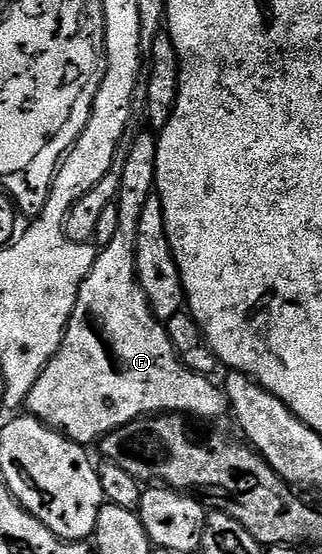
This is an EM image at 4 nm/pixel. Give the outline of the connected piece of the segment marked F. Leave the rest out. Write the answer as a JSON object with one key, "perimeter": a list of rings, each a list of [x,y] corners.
{"perimeter":[[[149,134],[139,135],[129,154],[124,155],[121,193],[116,200],[119,228],[111,242],[97,250],[97,261],[79,288],[77,306],[73,309],[69,327],[65,329],[65,338],[45,371],[37,376],[35,388],[31,388],[29,393],[28,413],[77,443],[100,443],[106,434],[112,434],[138,418],[158,414],[194,414],[197,418],[217,418],[227,410],[222,387],[218,383],[216,386],[206,375],[191,372],[191,368],[181,363],[181,357],[175,352],[165,331],[165,322],[154,316],[153,308],[137,281],[139,216],[143,216],[143,204],[154,197],[157,181],[157,138]]]}

